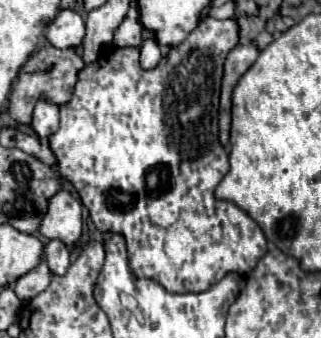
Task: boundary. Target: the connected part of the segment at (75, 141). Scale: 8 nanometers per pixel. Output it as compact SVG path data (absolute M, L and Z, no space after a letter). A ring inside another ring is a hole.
M203 16L197 28L177 46L169 50L169 54L153 68L143 70L139 66L139 48L115 48L111 52L105 52L97 62L85 66L79 72L79 80L75 84L75 92L71 102L61 106L61 126L51 136L51 148L57 154L59 160L59 172L65 176L75 190L79 192L83 204L87 206L93 224L101 232L113 232L123 234L127 240L127 256L129 256L129 268L135 278L151 278L159 282L165 290L173 294L187 294L187 292L201 292L209 286L217 284L225 274L237 272L237 274L249 274L253 266L259 262L259 258L267 252L267 240L257 222L247 216L233 202L217 202L215 200L215 186L221 182L221 178L229 170L227 152L219 144L219 130L217 130L217 106L219 106L219 88L221 88L221 76L223 76L223 62L229 54L229 48L235 48L239 44L239 26L233 18L229 20L215 20L209 16Z

